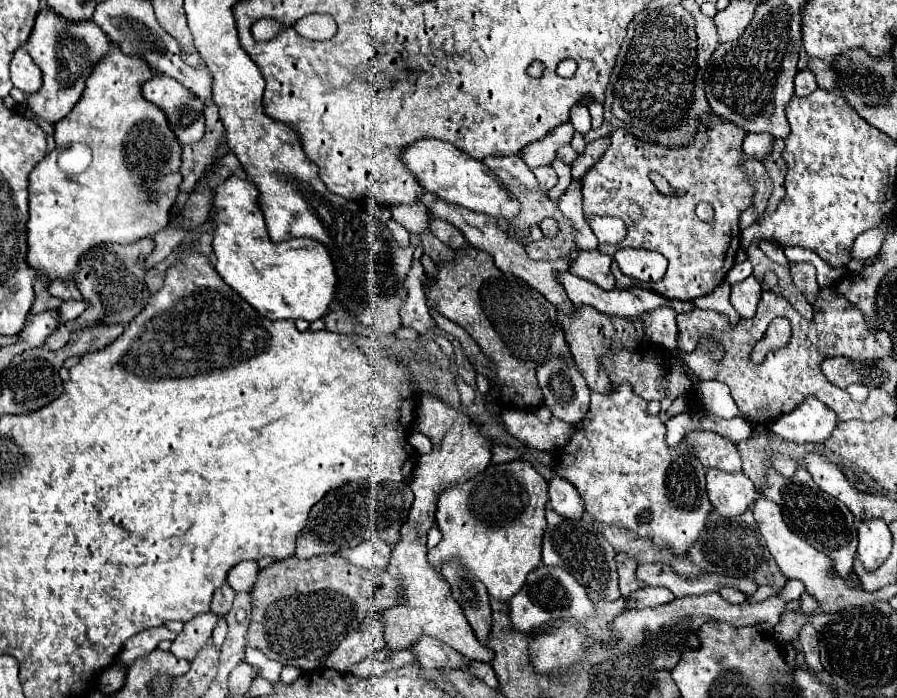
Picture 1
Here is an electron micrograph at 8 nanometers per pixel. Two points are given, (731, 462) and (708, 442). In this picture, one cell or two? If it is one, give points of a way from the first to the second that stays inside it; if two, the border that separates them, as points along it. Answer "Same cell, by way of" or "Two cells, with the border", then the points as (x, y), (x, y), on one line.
Same cell, by way of (732, 454)

